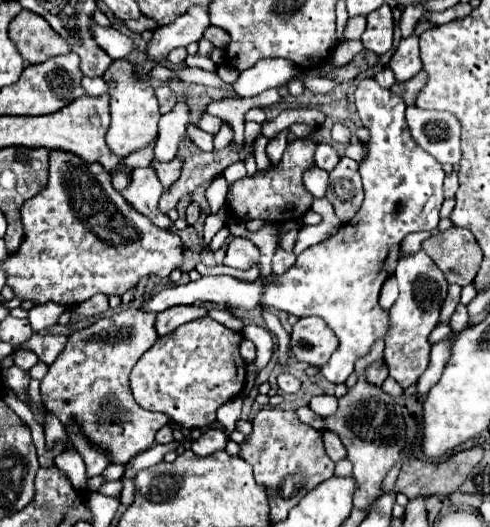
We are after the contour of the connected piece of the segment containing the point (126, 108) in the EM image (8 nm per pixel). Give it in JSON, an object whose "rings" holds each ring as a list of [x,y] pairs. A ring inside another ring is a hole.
{"rings":[[[123,59],[113,61],[113,65],[107,69],[107,73],[103,77],[113,79],[117,83],[117,87],[109,93],[111,95],[111,125],[107,131],[107,145],[117,157],[123,159],[139,149],[145,149],[151,141],[155,141],[157,121],[159,121],[161,113],[159,113],[159,105],[157,105],[153,87],[145,85],[147,81],[143,81],[139,75],[133,73],[131,63],[127,63]]]}

